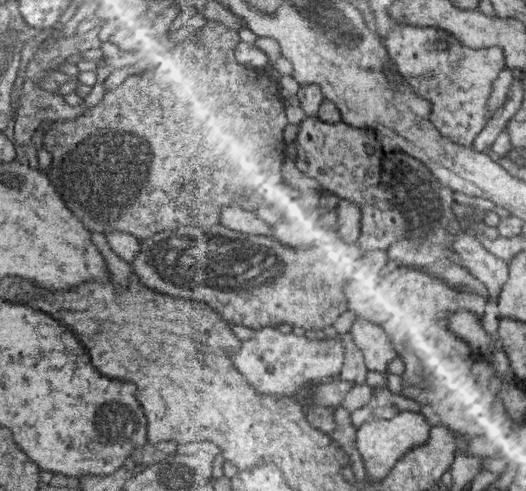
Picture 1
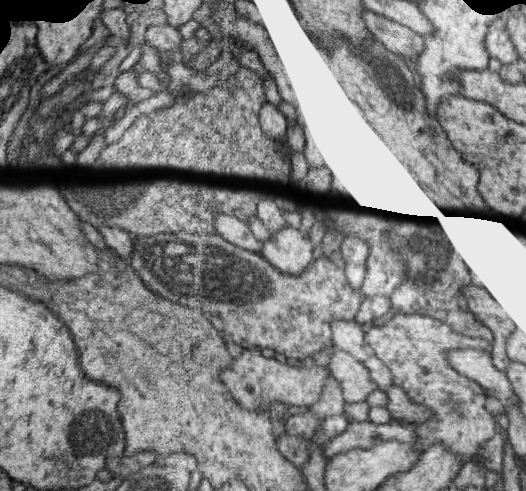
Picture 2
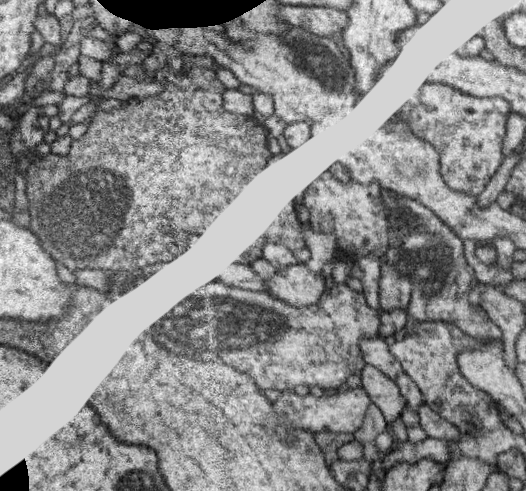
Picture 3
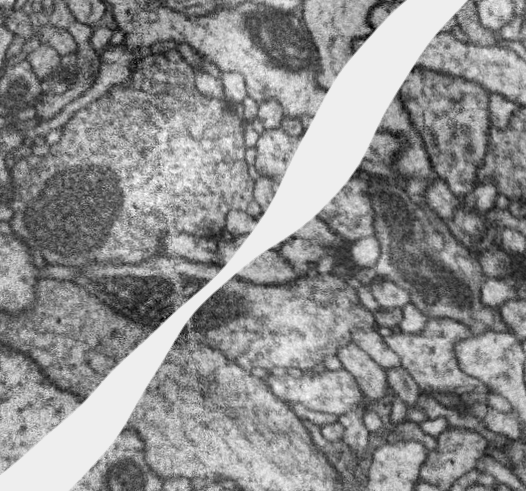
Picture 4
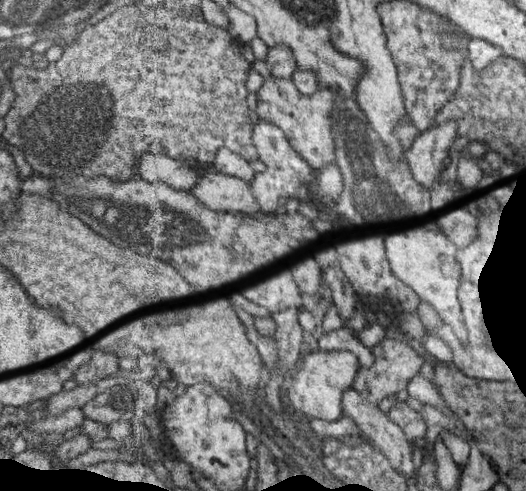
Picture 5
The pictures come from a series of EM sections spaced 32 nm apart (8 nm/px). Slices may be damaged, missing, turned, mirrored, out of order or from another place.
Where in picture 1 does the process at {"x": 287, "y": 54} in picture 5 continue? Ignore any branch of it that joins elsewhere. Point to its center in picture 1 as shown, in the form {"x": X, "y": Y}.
{"x": 310, "y": 96}

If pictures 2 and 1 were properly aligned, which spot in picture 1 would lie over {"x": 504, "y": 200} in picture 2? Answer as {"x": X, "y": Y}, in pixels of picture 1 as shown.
{"x": 457, "y": 127}

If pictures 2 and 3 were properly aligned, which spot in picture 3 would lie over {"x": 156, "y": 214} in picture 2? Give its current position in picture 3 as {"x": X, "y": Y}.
{"x": 134, "y": 250}

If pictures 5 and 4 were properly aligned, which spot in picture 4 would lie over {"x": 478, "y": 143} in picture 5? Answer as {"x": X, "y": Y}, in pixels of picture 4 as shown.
{"x": 518, "y": 205}

